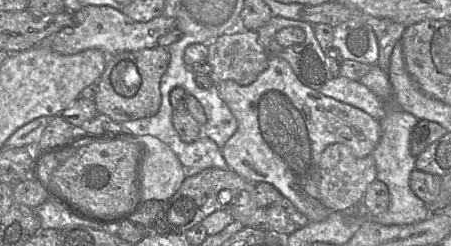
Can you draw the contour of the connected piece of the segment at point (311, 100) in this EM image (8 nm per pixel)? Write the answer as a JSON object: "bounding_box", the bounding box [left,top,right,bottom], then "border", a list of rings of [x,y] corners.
{"bounding_box":[217,56,381,222],"border":[[[269,56],[268,67],[258,76],[258,78],[252,84],[247,86],[241,86],[232,80],[225,80],[220,82],[217,85],[217,88],[220,98],[227,104],[237,121],[236,132],[222,147],[222,154],[229,168],[242,176],[248,182],[267,182],[273,185],[293,203],[298,211],[300,211],[308,218],[309,222],[323,221],[328,218],[332,212],[320,201],[318,194],[318,186],[320,182],[319,162],[324,149],[331,144],[342,143],[349,147],[355,157],[363,158],[372,154],[373,150],[375,149],[381,138],[381,126],[378,120],[376,120],[359,108],[353,107],[349,104],[343,103],[331,97],[327,97],[320,93],[318,90],[306,86],[298,79],[290,64],[279,57]]]}

